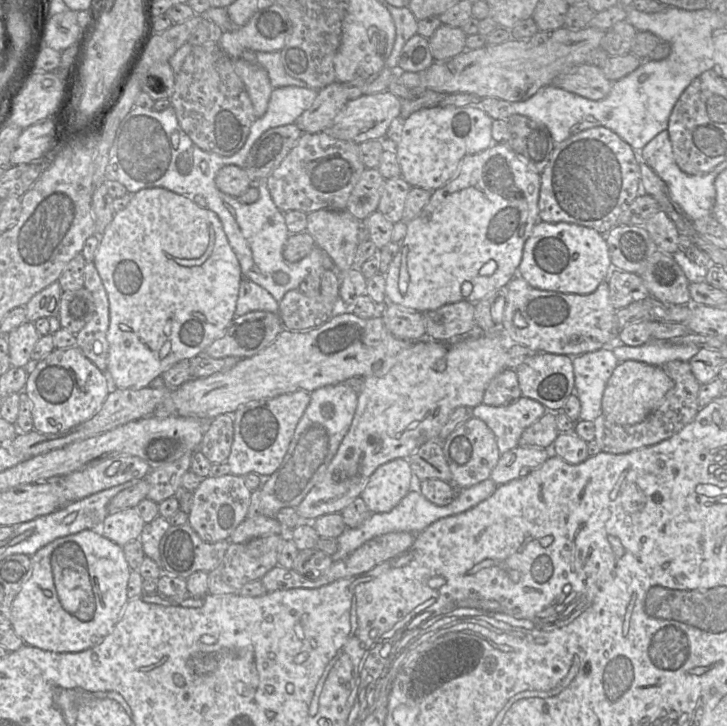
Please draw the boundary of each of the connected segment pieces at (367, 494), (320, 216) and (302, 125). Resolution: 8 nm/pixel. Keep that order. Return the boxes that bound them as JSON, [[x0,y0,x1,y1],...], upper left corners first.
[[360,458,415,513],[306,209,361,283],[295,81,347,133]]

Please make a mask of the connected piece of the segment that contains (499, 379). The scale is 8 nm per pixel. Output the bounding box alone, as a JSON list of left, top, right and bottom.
[483,369,522,406]

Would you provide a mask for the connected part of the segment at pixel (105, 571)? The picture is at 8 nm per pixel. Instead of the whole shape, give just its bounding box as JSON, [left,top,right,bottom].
[11,530,131,652]

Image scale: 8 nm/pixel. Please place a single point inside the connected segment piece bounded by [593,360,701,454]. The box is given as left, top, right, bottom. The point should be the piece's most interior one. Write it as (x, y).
(679, 407)

